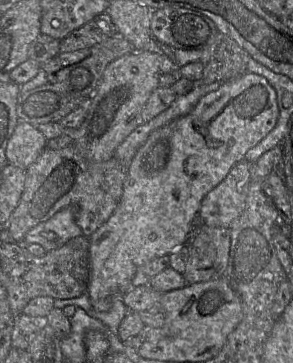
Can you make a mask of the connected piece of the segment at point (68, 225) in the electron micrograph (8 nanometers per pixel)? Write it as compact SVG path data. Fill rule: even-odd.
M69 206L56 213L51 219L40 223L27 233L23 245L37 243L46 251L56 249L72 238L83 235L81 228L76 224L78 207Z

